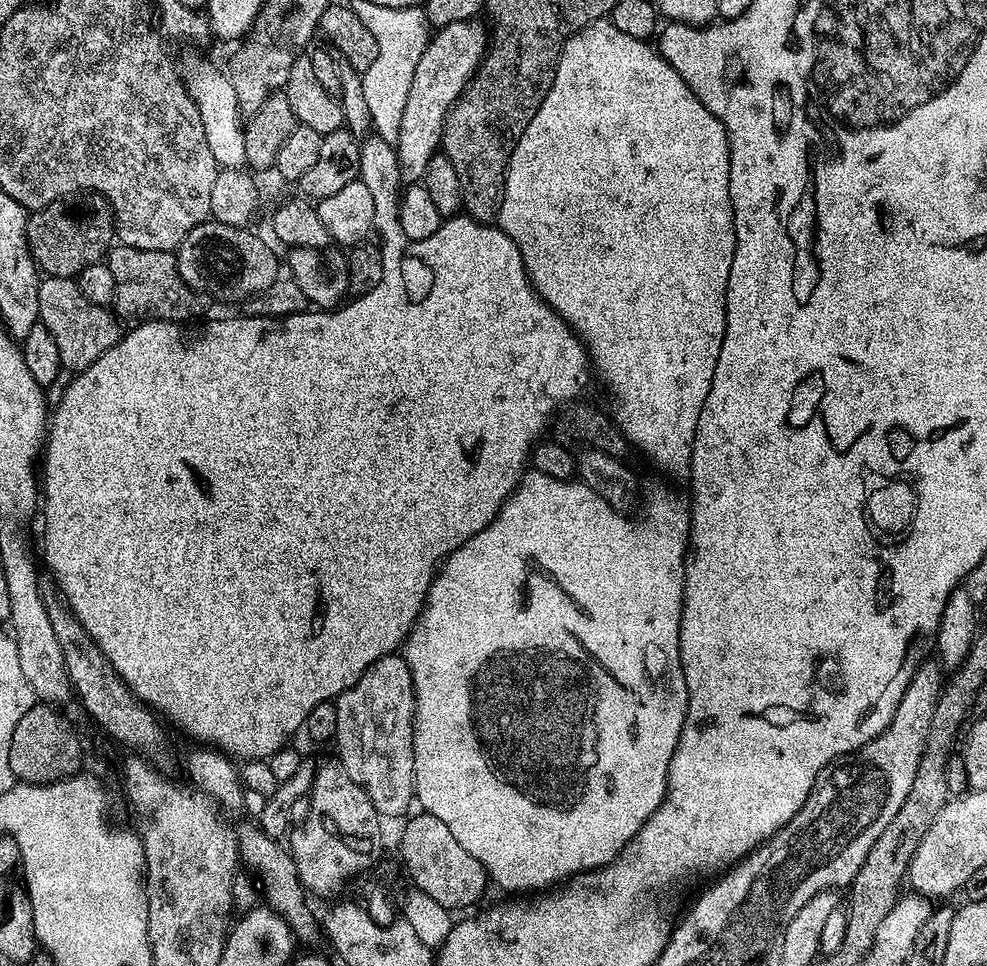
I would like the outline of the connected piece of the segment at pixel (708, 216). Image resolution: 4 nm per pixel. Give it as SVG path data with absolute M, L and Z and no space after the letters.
M611 19L596 20L587 24L564 43L560 61L556 63L554 82L538 106L538 114L530 118L520 141L514 146L508 159L504 178L504 201L500 207L498 224L504 227L511 243L524 260L528 281L536 293L547 302L575 330L584 341L591 367L612 387L612 400L616 403L615 423L633 449L649 456L660 468L668 472L687 473L692 467L692 443L698 426L698 414L710 394L714 378L714 366L722 350L722 338L726 330L726 286L730 278L730 266L736 253L734 214L730 198L730 150L728 135L698 102L698 98L682 82L678 70L666 62L659 51L652 49L647 40L635 40L630 34L622 34Z

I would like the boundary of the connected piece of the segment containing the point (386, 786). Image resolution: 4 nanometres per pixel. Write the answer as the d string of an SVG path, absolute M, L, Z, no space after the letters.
M403 655L378 658L378 662L370 665L362 678L358 678L350 690L337 696L334 703L338 710L334 747L340 755L340 767L354 783L366 790L381 817L403 817L409 811L407 808L413 807L416 794L412 737L416 700L412 696L410 668Z

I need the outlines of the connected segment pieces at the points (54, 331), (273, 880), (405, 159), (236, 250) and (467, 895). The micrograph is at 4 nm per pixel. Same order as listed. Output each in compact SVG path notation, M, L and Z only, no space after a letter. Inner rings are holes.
M45 275L38 286L39 323L50 330L50 338L58 345L61 365L69 373L85 372L106 350L110 350L122 335L122 324L115 311L102 304L91 304L80 292L75 279Z
M259 827L240 828L238 832L240 842L240 858L243 867L255 874L262 889L263 899L267 907L272 908L281 918L292 927L292 935L297 941L312 940L318 932L318 920L312 917L312 908L308 905L309 897L306 889L300 882L300 875L296 864L292 860L291 851L287 847L279 848L277 841L260 831ZM305 896L305 897L304 897Z
M473 18L452 22L450 26L431 33L425 52L415 67L414 78L406 97L406 110L402 110L402 124L395 142L396 161L400 163L400 178L404 182L423 181L427 163L438 152L444 139L444 123L448 111L456 105L456 99L464 87L480 69L484 53L488 51L490 32Z
M214 219L194 226L194 230L190 230L175 249L174 255L178 274L191 288L209 297L217 296L220 300L251 300L256 293L264 292L276 281L282 267L262 237L255 236L252 230L226 226Z
M423 810L417 813L417 816L409 815L403 821L404 829L400 832L400 860L412 879L411 883L430 894L438 906L449 910L470 907L483 894L484 887L489 887L488 872L474 854L466 854L466 850L458 846L446 822Z

